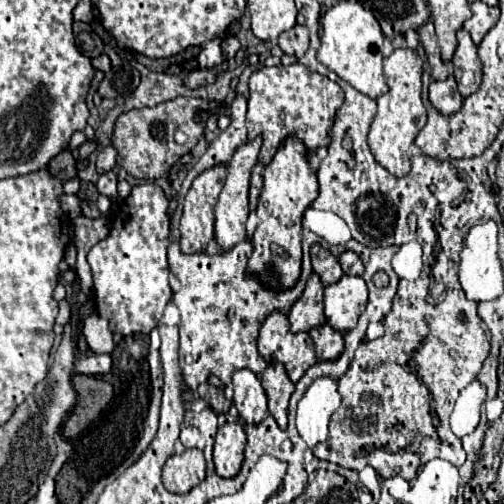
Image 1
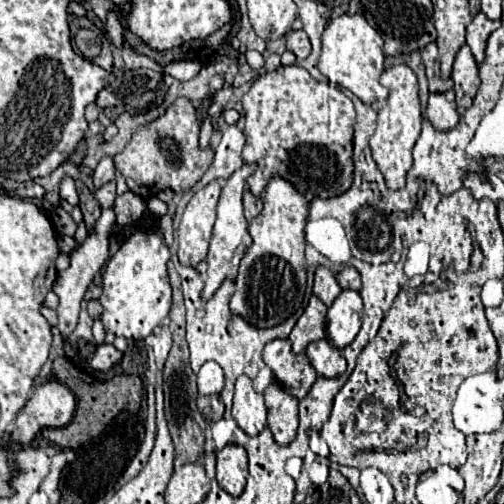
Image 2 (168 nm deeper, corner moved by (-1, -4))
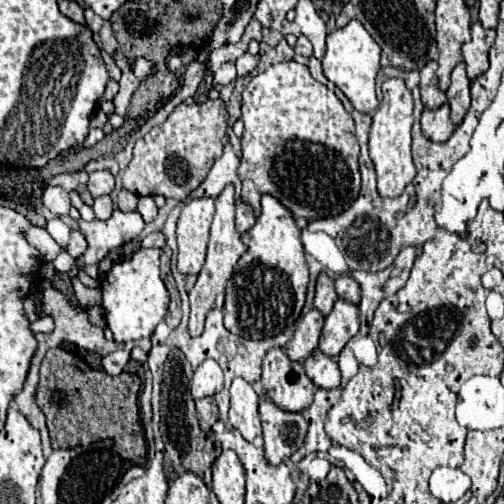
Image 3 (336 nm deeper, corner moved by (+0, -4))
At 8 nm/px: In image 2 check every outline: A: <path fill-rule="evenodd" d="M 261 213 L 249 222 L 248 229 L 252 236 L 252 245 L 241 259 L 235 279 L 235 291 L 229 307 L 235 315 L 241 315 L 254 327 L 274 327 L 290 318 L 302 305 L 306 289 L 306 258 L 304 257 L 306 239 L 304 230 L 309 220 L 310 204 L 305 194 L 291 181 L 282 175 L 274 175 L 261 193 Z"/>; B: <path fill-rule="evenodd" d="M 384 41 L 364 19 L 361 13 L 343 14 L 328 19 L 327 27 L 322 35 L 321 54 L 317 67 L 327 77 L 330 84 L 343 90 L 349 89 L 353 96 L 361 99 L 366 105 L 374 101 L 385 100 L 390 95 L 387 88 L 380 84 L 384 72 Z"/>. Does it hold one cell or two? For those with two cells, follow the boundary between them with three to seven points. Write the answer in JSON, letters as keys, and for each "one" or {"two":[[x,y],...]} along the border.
{"A":"one","B":"one"}

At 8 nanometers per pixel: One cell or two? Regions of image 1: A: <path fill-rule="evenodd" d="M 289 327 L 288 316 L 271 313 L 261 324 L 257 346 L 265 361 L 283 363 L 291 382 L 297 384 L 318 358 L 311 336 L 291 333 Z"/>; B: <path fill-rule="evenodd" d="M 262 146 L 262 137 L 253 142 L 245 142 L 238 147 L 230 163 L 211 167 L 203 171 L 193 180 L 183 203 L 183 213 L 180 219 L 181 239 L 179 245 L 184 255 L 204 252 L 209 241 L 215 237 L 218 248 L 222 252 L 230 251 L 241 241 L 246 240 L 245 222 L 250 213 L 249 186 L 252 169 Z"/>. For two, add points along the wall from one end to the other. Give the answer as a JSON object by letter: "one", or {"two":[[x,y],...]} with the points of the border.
{"A":"one","B":{"two":[[226,166],[224,182],[213,207],[214,236]]}}

